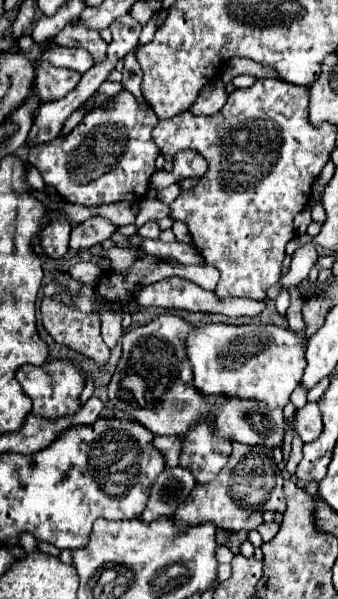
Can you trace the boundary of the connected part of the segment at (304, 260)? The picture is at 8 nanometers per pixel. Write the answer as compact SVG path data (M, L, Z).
M307 243L303 247L299 247L291 259L291 267L289 273L283 275L281 285L283 287L291 287L291 285L299 285L301 281L307 279L307 273L311 271L313 263L317 261L317 251L313 243Z

